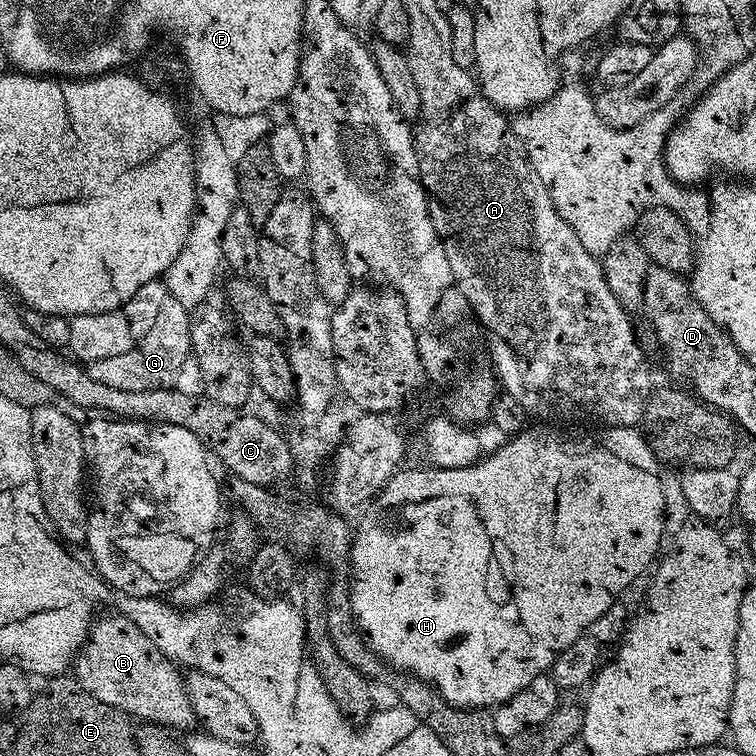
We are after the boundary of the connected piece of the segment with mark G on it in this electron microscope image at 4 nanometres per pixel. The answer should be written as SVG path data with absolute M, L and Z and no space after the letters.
M169 299L162 302L162 310L154 326L146 333L146 338L134 346L134 350L126 350L126 354L117 354L114 358L93 360L87 365L87 372L94 382L102 382L105 386L112 386L114 390L158 390L171 388L181 379L180 371L184 363L189 362L193 355L191 344L191 328L194 325L189 309L182 306L182 302Z

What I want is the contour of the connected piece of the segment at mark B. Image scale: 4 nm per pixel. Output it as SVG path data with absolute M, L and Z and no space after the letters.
M127 615L102 616L88 629L88 638L76 654L75 683L80 691L90 693L94 698L98 698L98 702L106 702L106 706L114 706L117 712L125 712L129 718L135 718L137 721L167 726L172 730L191 729L197 723L196 711L193 710L188 697L186 680L181 669L169 660L160 651L160 646L155 644Z

